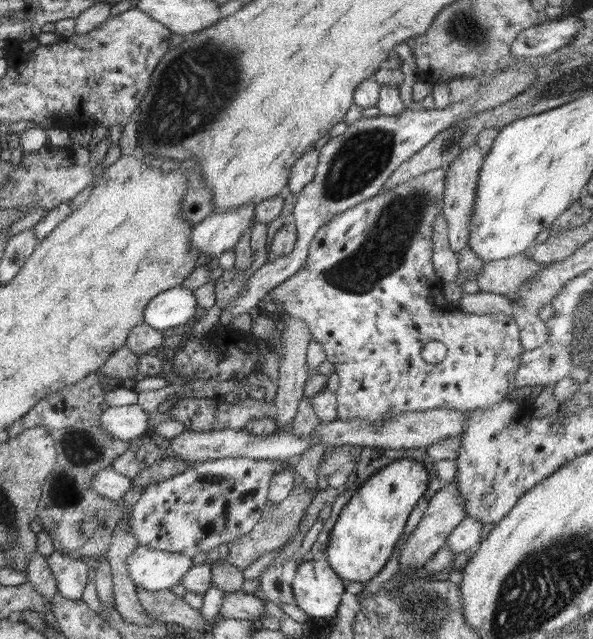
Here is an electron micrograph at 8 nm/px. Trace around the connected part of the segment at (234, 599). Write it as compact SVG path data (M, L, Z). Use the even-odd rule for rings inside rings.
M226 592L222 607L220 609L220 618L228 619L246 619L250 621L260 620L264 615L266 604L254 595L245 592Z

